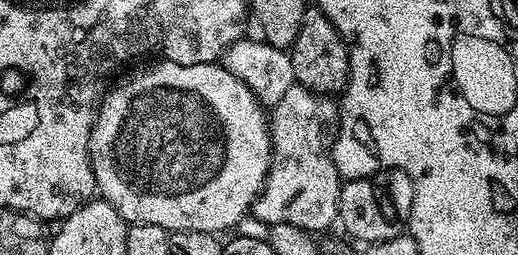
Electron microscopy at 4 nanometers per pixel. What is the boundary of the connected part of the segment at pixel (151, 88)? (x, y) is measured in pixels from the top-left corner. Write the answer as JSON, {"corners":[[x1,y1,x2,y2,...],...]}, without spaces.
{"corners":[[158,61,158,64,156,64,155,67,146,67,143,71,136,72,131,79,124,80,119,87,113,87,114,86,111,86,109,90,103,94,102,102,98,104,98,109,94,117,94,127,90,131,90,164,94,170,94,185,97,194,105,199,106,202,111,203,111,205,120,213,120,217,126,220,127,224,151,223,152,225,160,225,160,229,164,229,171,233,176,231,199,231,200,233,208,233,209,235,223,233,222,231,228,230,229,227,232,227,232,229,237,228,239,223,251,214,254,206,254,199,261,193,262,186,266,184,266,174,270,172,270,125,268,122,268,115,264,110,262,103,260,103,257,96,250,91,250,88,245,84,245,81,237,79,221,62,201,63,200,65,180,65,179,63,171,63,169,61]]}

